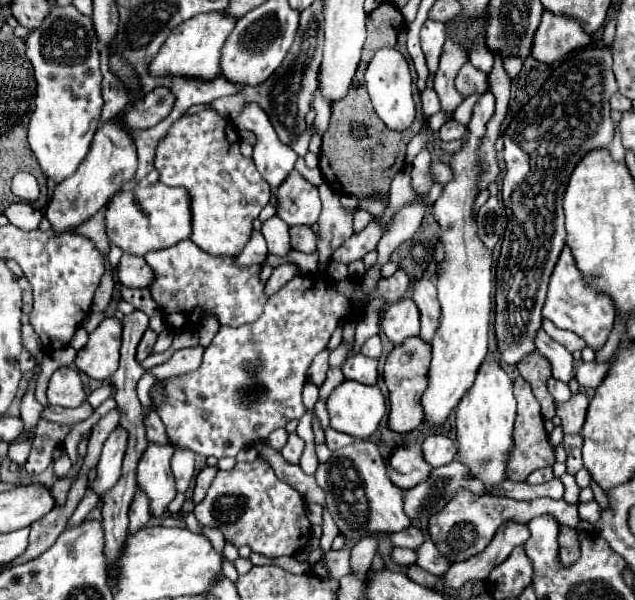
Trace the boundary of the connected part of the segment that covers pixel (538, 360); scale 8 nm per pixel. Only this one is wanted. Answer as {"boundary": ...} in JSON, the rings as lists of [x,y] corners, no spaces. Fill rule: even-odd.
{"boundary":[[[532,352],[520,360],[518,372],[522,378],[526,378],[530,382],[532,392],[542,406],[542,416],[546,420],[554,418],[554,414],[556,414],[554,412],[554,398],[548,394],[548,388],[546,388],[546,380],[552,376],[550,374],[550,362],[544,356]]]}

